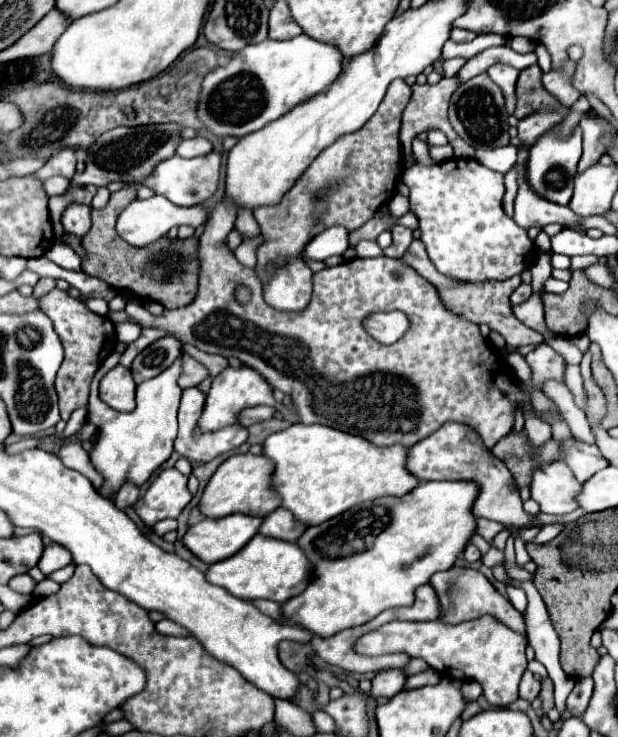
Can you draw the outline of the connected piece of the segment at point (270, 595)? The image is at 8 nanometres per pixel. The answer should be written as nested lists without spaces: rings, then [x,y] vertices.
[[[257,534],[235,556],[211,564],[205,576],[207,582],[225,588],[229,594],[237,598],[243,600],[267,598],[283,604],[307,588],[311,580],[311,572],[313,566],[309,558],[303,554],[303,550],[299,550],[295,542],[279,542],[277,538],[259,538]]]

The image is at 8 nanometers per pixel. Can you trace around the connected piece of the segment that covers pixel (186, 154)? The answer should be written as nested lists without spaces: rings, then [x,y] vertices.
[[[191,138],[191,140],[183,140],[177,148],[177,154],[183,158],[195,158],[195,156],[203,156],[209,154],[213,150],[213,142],[209,142],[207,138]]]

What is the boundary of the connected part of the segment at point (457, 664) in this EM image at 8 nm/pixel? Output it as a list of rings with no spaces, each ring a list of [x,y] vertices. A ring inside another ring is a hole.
[[[481,616],[459,626],[447,626],[441,620],[389,622],[373,632],[363,634],[355,642],[355,652],[363,656],[403,652],[409,658],[421,658],[443,676],[479,682],[483,686],[483,696],[487,698],[487,702],[491,706],[505,708],[519,698],[519,682],[527,668],[525,646],[527,642],[523,634],[515,634],[511,628],[499,624],[491,616]]]

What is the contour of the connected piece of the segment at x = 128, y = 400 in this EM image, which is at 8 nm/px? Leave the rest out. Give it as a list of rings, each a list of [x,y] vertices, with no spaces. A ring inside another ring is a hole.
[[[115,366],[103,376],[99,384],[99,398],[113,410],[131,412],[135,408],[135,386],[131,370]]]

